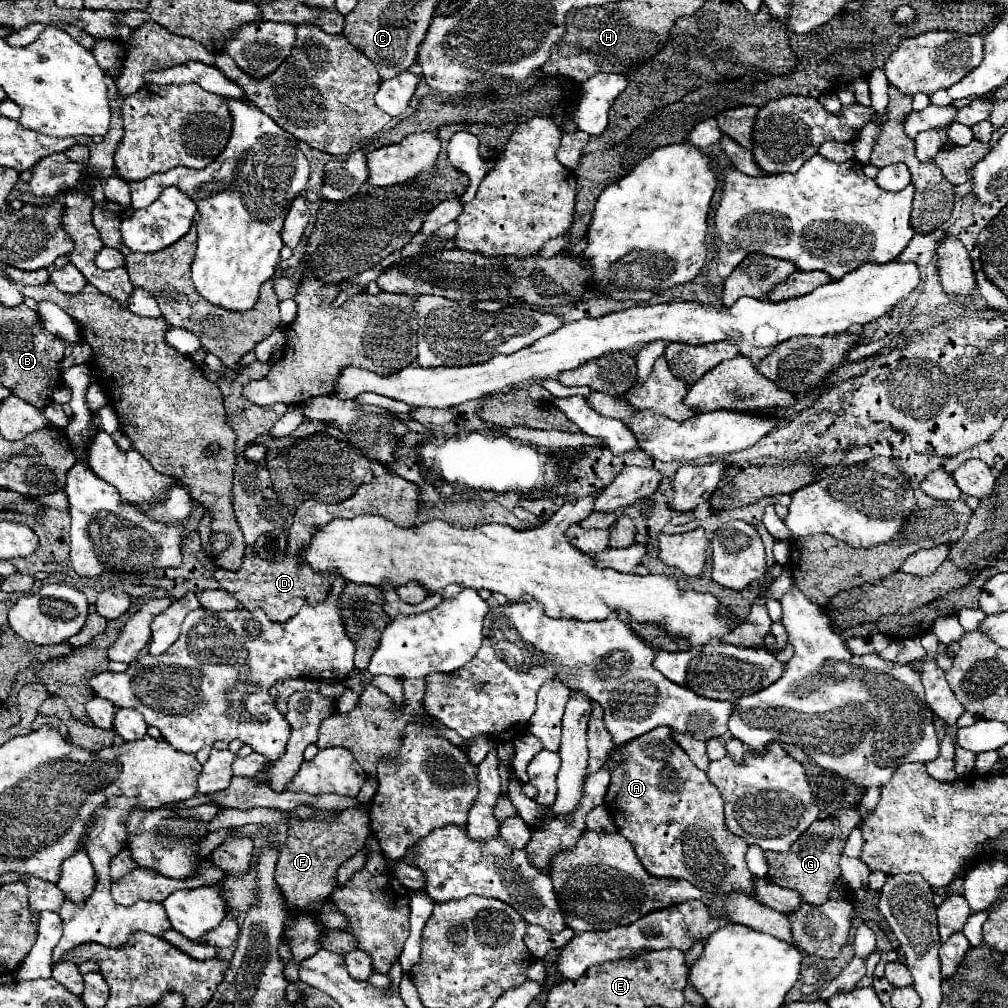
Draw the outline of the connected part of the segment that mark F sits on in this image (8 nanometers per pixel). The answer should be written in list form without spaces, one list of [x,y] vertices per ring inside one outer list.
[[[349,809],[341,811],[337,819],[293,819],[287,827],[287,841],[277,861],[277,885],[287,899],[287,907],[299,911],[317,911],[321,909],[321,903],[333,893],[335,875],[341,863],[357,855],[357,851],[361,851],[365,845],[365,839],[371,833],[369,815],[365,815],[365,811]]]

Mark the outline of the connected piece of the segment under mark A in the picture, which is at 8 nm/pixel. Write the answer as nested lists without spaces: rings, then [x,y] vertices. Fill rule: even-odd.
[[[657,727],[631,739],[619,747],[619,753],[621,759],[609,757],[603,765],[611,771],[605,805],[617,831],[631,841],[643,867],[653,877],[685,879],[705,891],[729,893],[729,899],[717,897],[709,903],[711,915],[729,915],[733,923],[793,943],[789,919],[751,897],[753,875],[745,865],[747,843],[725,827],[723,799],[717,787],[693,767],[693,761],[673,741],[669,727]]]

